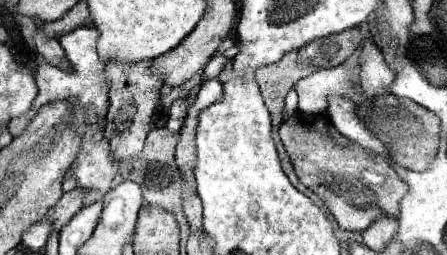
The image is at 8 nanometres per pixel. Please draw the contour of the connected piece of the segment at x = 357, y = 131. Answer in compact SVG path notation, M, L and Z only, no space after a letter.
M328 98L326 114L332 120L332 124L340 130L340 134L376 154L386 156L386 146L378 138L374 138L356 116L356 104L352 102L352 98Z

